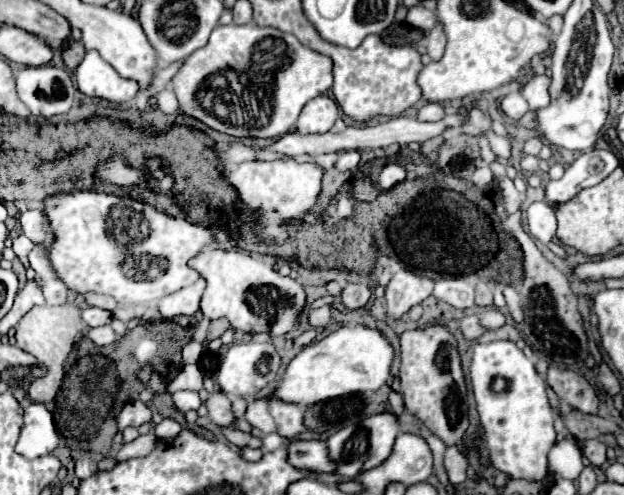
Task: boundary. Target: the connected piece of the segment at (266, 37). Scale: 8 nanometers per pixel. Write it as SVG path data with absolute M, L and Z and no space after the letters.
M255 23L247 25L217 25L203 49L185 57L177 75L171 79L173 91L179 99L179 111L187 117L201 121L205 127L231 137L255 137L255 139L275 139L293 131L297 115L307 101L325 93L333 85L331 59L301 45L291 33L283 33L273 27L259 27Z

